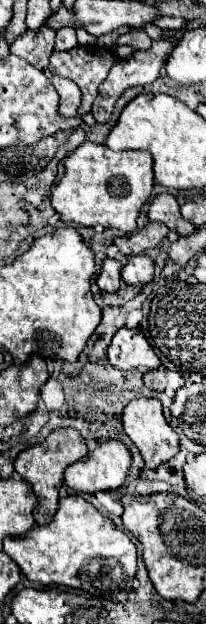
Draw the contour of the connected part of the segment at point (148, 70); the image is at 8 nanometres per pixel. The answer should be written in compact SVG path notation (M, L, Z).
M160 37L160 39L152 41L152 45L150 45L148 51L140 51L140 49L138 49L138 51L134 51L130 57L118 61L118 63L110 69L110 75L106 77L106 81L100 85L98 97L96 97L94 105L92 105L94 119L96 119L98 123L108 121L110 115L112 115L112 107L114 107L116 99L118 99L128 87L136 87L136 85L152 83L152 81L160 75L160 69L162 69L162 65L164 65L164 59L168 59L168 55L172 53L174 47L176 47L176 43L174 43L172 39L164 39L164 37Z

